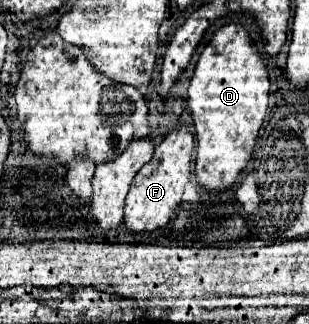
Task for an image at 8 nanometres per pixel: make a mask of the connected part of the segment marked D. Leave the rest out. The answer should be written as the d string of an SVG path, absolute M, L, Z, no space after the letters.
M230 23L214 33L198 59L188 87L188 107L196 129L196 183L214 193L228 191L252 159L252 151L268 109L270 81L266 67L250 45L248 31Z

